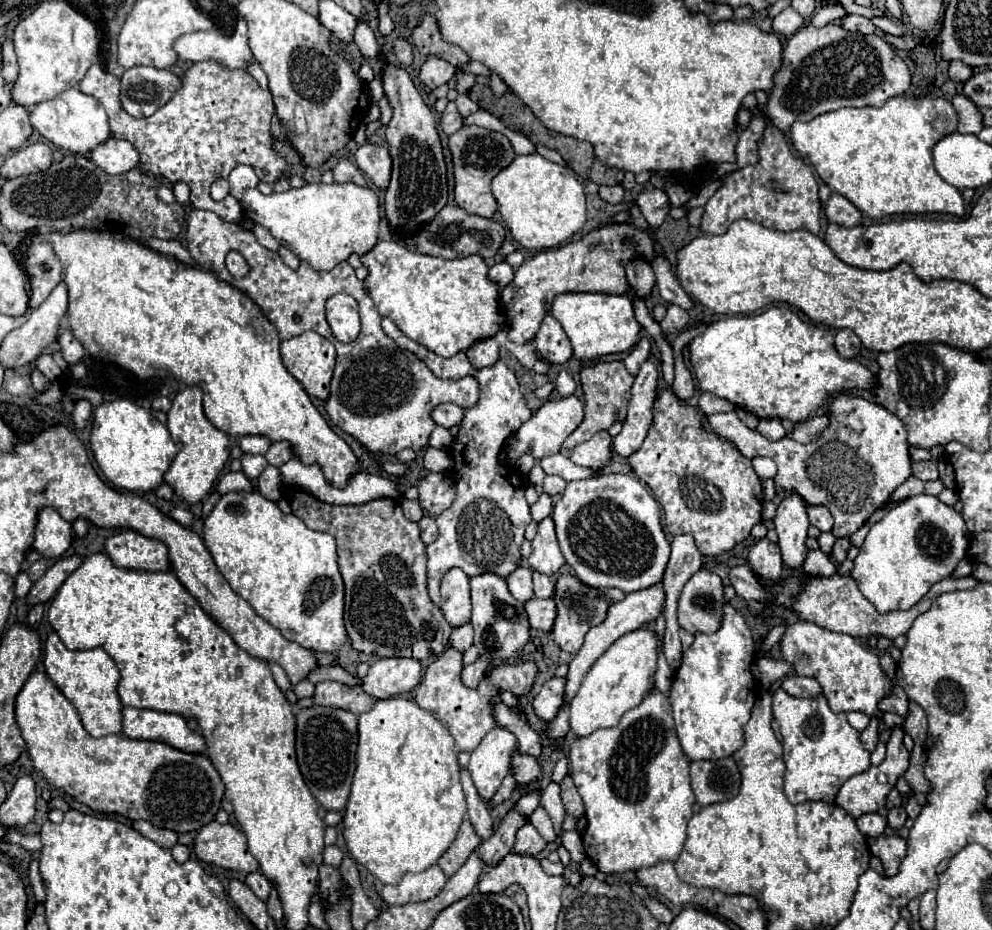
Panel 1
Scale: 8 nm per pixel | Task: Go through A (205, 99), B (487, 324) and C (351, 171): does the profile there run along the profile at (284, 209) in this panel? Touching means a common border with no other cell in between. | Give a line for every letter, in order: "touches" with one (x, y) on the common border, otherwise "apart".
A: touches (243, 210)
B: touches (371, 249)
C: touches (352, 183)

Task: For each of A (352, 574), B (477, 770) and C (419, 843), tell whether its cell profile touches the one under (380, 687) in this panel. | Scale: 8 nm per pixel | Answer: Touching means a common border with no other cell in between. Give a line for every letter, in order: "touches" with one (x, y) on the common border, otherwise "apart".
A: touches (399, 657)
B: apart
C: touches (391, 697)

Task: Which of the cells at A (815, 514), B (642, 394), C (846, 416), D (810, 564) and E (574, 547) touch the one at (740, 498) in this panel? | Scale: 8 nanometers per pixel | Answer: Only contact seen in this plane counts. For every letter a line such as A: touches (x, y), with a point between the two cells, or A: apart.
A: apart
B: touches (650, 424)
C: touches (732, 443)
D: apart
E: touches (655, 500)

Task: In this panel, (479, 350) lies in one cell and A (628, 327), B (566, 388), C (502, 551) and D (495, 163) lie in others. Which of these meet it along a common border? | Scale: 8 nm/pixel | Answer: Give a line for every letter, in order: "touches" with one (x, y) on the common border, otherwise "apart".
A: apart
B: apart
C: touches (475, 367)
D: apart

